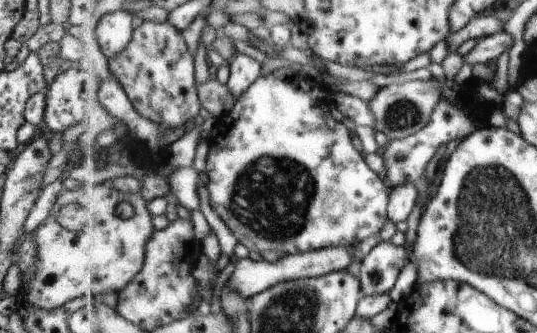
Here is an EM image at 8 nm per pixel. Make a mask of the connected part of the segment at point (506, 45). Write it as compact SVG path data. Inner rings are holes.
M501 30L493 35L479 39L475 47L461 59L471 66L477 65L477 63L493 62L499 59L505 51L509 53L513 46L513 36L505 30Z

